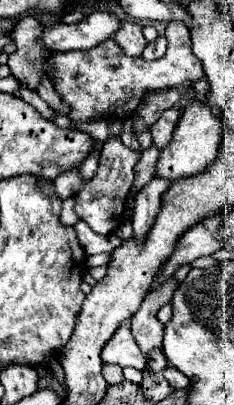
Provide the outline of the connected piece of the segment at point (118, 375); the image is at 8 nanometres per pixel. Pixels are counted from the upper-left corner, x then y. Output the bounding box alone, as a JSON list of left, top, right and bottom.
[102,364,124,384]

